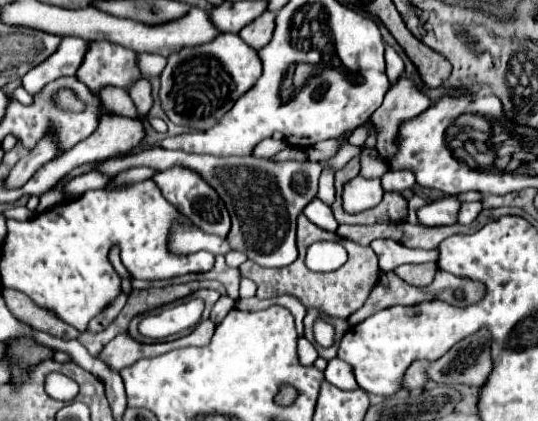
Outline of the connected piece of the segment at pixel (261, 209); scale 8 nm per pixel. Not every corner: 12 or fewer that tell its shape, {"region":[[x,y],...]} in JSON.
{"region":[[148,148],[94,172],[194,170],[224,200],[228,244],[260,266],[298,258],[318,162]]}

